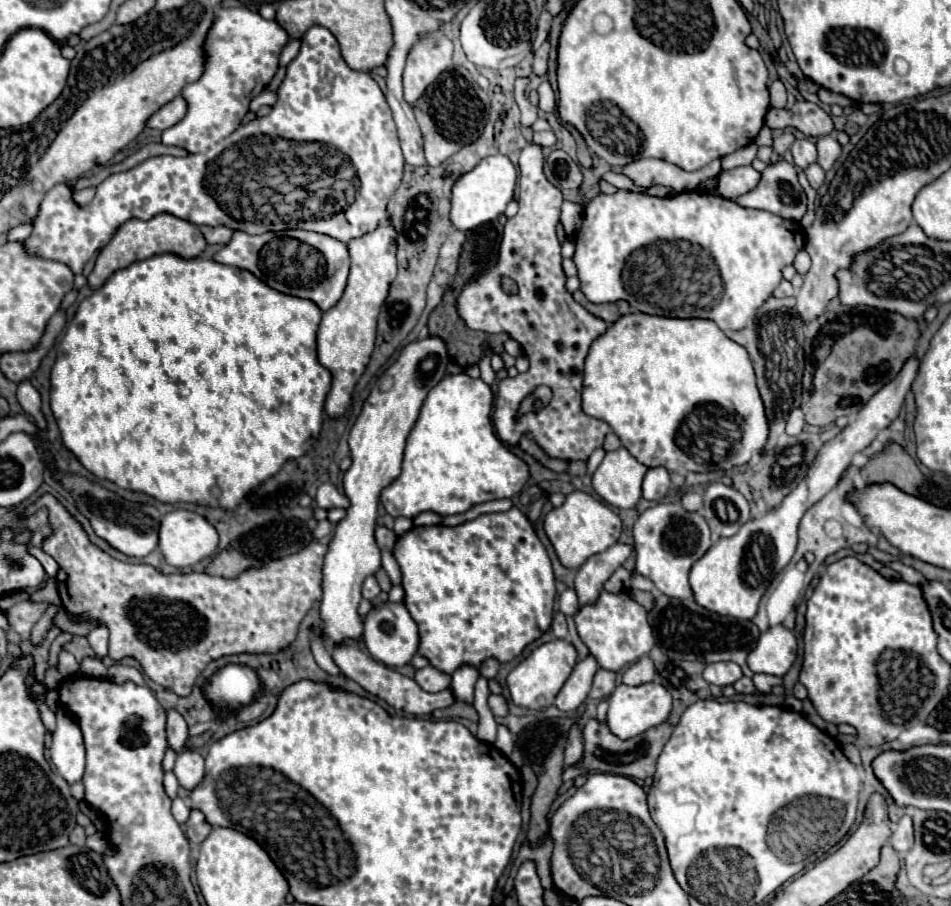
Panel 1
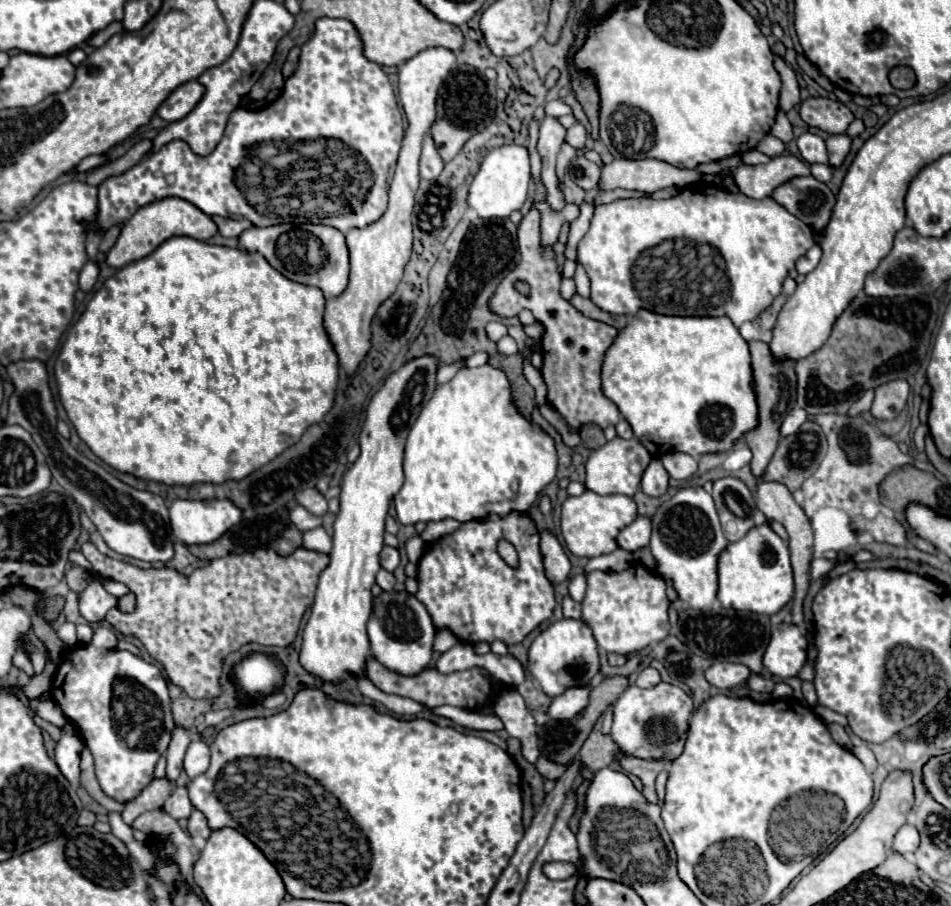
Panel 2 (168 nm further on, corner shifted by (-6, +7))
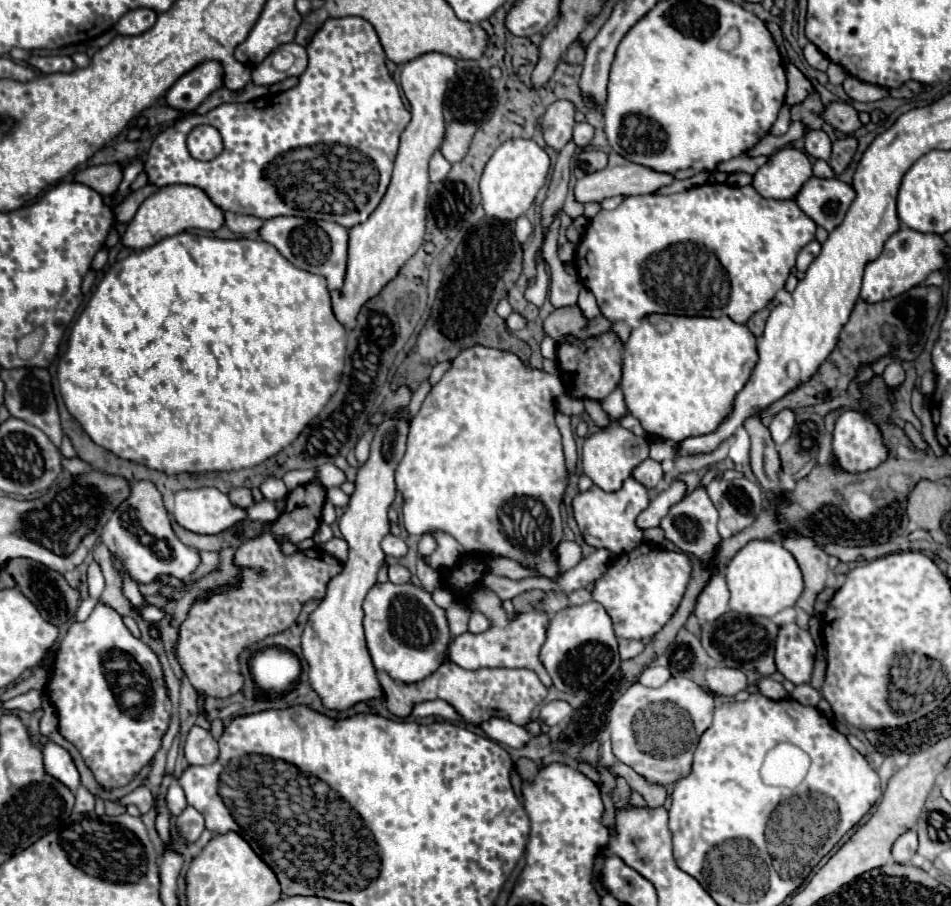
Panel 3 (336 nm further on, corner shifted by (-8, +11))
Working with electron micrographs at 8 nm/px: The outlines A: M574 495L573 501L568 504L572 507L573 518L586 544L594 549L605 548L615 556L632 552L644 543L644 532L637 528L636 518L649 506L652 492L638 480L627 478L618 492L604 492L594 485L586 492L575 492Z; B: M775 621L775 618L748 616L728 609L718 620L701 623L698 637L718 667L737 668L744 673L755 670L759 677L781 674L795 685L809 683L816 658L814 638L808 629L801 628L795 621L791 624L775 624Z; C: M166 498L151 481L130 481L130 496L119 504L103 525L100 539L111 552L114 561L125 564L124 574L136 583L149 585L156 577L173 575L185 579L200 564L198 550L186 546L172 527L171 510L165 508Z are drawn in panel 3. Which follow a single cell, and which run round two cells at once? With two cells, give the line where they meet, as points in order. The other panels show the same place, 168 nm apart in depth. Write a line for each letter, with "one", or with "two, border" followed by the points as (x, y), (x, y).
A: one
B: two, border (780, 624), (773, 652), (777, 673)
C: one

